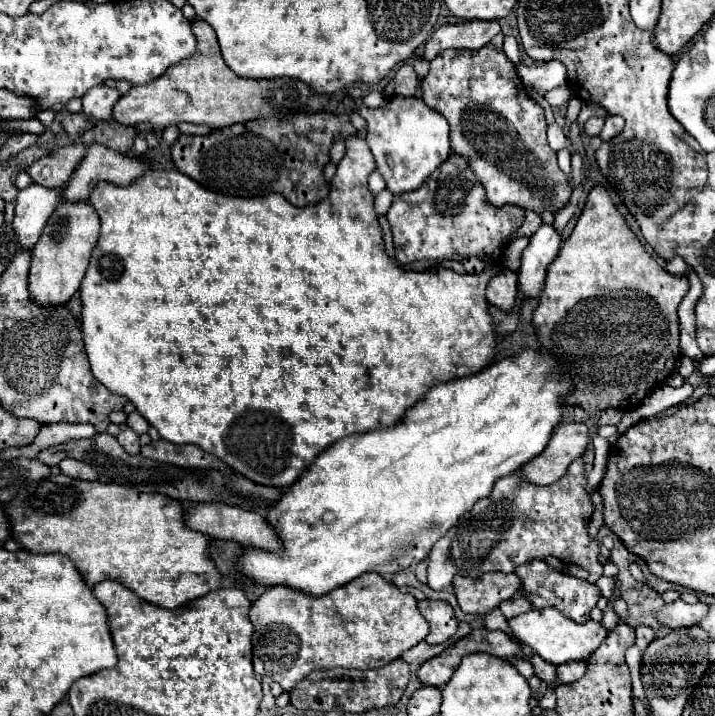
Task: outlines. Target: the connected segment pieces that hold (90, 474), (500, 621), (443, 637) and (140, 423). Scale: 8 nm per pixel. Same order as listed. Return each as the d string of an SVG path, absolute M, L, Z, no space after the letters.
M64 458L60 464L60 470L66 474L66 476L72 476L72 478L80 478L80 480L96 480L96 470L92 466L86 466L84 462L78 462L74 458Z
M498 608L492 610L492 612L488 612L488 614L484 616L484 622L486 622L486 628L488 628L488 630L504 630L506 634L510 634L508 622L506 622L504 614L502 614Z
M420 600L418 608L430 624L430 634L426 636L428 644L442 644L454 636L454 632L458 628L458 620L448 602Z
M132 412L132 414L128 414L128 420L126 420L126 426L128 428L132 428L136 434L144 434L148 428L150 428L150 424L138 414L138 412Z

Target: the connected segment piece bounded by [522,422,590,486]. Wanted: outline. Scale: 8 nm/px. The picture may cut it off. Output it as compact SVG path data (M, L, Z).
M562 422L554 430L546 450L530 460L522 472L532 484L550 484L566 474L566 468L586 452L590 428L584 422Z

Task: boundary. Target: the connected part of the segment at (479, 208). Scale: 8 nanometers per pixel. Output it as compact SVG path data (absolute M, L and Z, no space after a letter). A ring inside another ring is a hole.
M450 154L446 162L442 162L442 166L414 192L406 192L406 194L398 194L394 196L394 202L386 214L390 228L392 228L392 236L394 236L394 248L396 248L396 260L400 264L408 264L408 262L440 262L440 260L462 260L466 256L476 256L480 258L484 264L490 266L504 266L504 252L510 244L510 238L514 236L514 232L520 230L520 226L524 224L524 208L520 206L512 206L506 204L502 208L492 206L486 196L484 196L484 188L478 182L472 182L464 192L462 204L460 204L460 212L452 212L450 214L450 192L454 192L458 188L458 180L462 174L472 174L466 158L458 156L458 154Z

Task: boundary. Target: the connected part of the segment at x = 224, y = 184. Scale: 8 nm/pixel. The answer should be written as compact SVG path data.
M298 114L288 120L278 118L258 118L234 126L226 126L220 130L212 130L204 136L180 136L172 146L172 160L178 172L190 176L206 190L226 194L226 196L266 196L266 194L282 194L294 206L310 206L324 200L330 192L330 186L322 174L324 166L330 162L328 150L334 140L342 138L344 122L340 122L332 114Z

